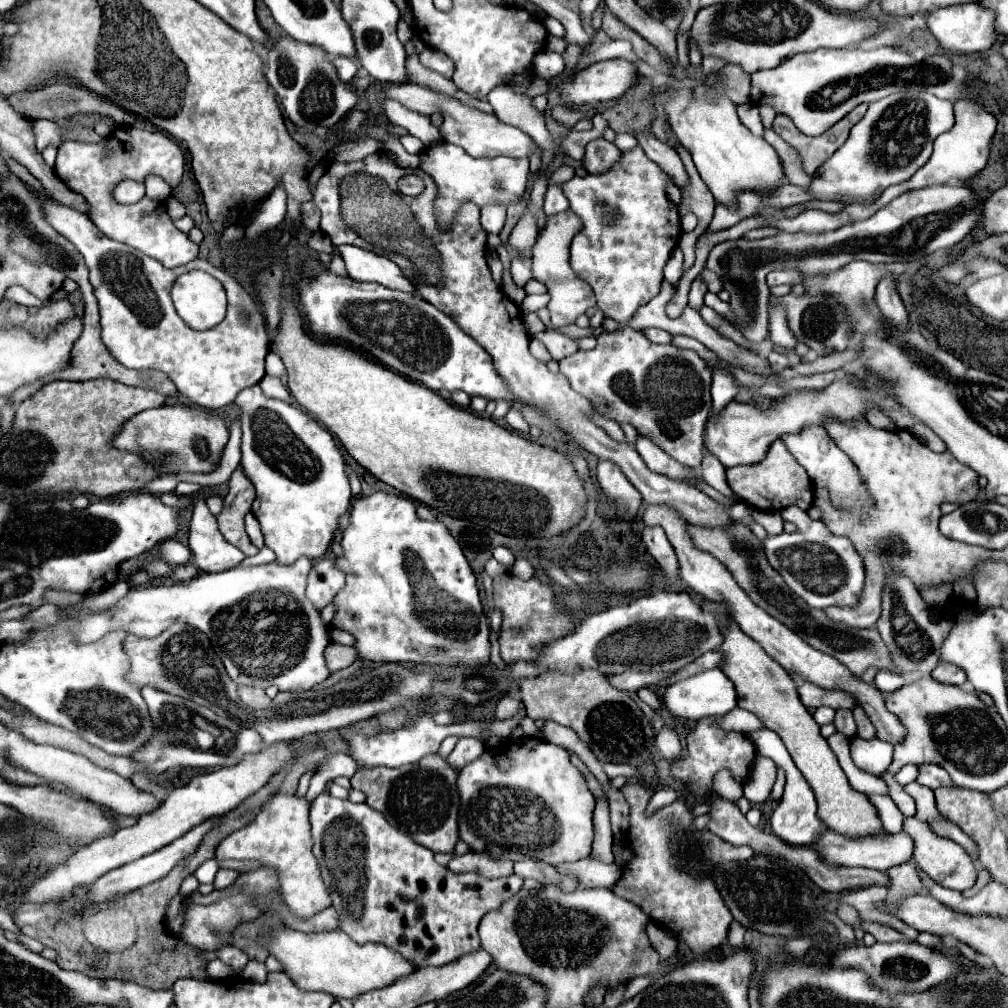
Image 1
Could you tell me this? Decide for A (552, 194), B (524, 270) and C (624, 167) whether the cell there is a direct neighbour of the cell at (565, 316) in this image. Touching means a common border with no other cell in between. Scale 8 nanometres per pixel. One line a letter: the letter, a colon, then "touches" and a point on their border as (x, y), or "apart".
A: touches (557, 212)
B: touches (531, 269)
C: touches (569, 258)

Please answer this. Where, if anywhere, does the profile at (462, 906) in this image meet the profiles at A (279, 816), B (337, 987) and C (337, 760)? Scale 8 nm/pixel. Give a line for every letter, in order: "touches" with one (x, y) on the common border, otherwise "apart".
A: touches (315, 856)
B: touches (380, 943)
C: touches (316, 794)

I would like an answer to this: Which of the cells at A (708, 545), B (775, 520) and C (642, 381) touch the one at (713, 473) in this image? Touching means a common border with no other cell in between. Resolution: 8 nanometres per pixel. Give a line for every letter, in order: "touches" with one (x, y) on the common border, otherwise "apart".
A: apart
B: apart
C: touches (701, 460)

